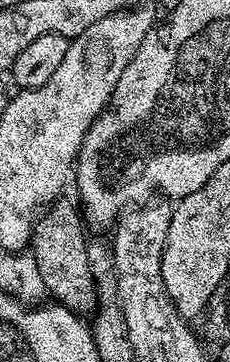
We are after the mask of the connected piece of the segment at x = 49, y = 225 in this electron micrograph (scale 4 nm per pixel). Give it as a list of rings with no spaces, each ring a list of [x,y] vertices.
[[[62,197],[43,210],[34,224],[32,254],[36,269],[40,269],[40,277],[44,280],[47,296],[53,302],[61,303],[63,307],[73,311],[75,315],[86,317],[97,308],[98,294],[94,288],[92,269],[88,269],[88,235],[82,232],[84,219],[79,208],[71,203],[66,197]]]

